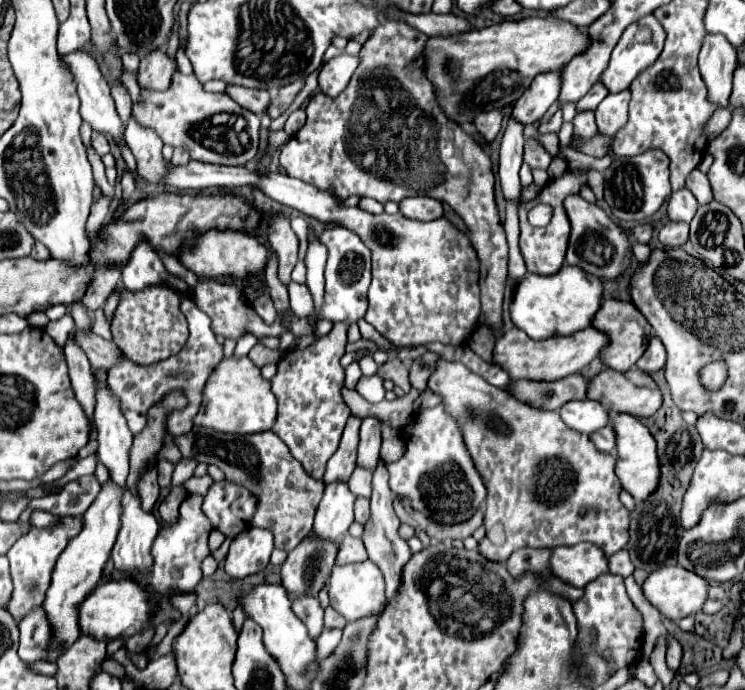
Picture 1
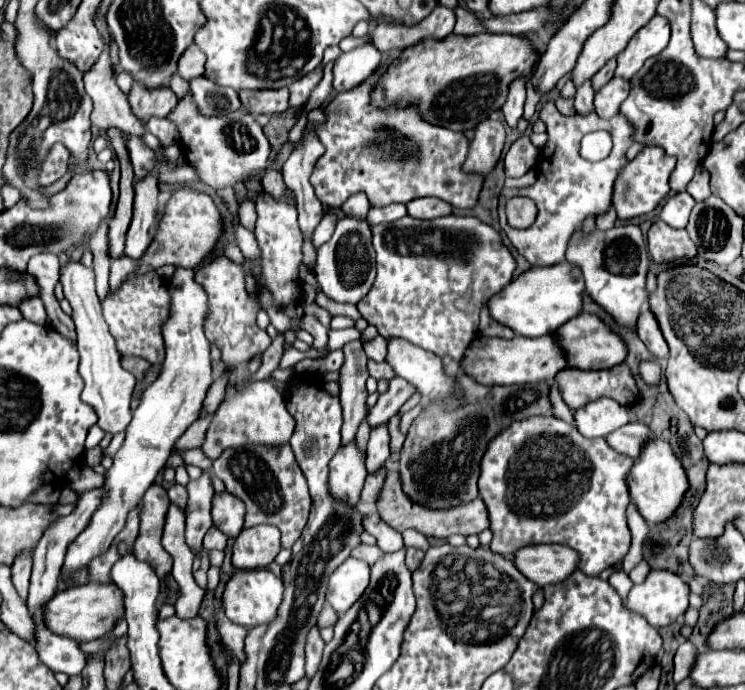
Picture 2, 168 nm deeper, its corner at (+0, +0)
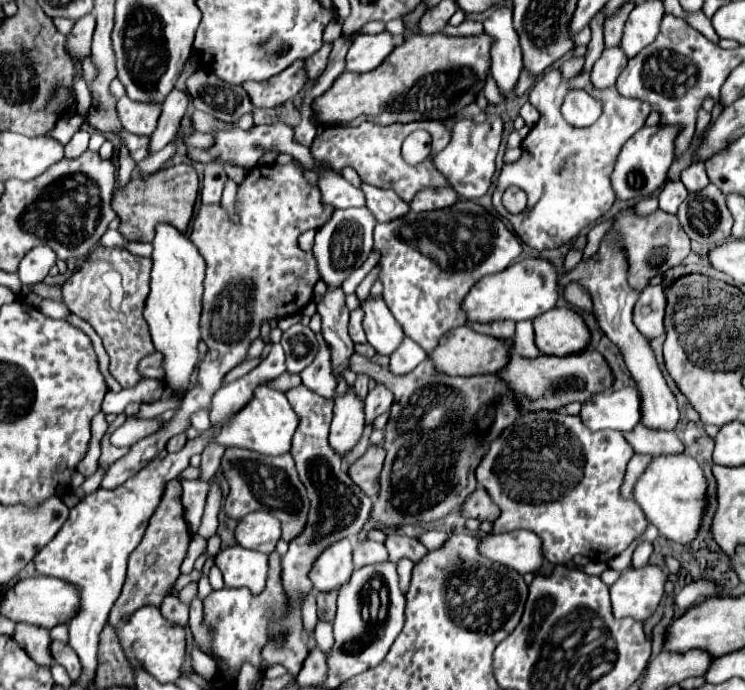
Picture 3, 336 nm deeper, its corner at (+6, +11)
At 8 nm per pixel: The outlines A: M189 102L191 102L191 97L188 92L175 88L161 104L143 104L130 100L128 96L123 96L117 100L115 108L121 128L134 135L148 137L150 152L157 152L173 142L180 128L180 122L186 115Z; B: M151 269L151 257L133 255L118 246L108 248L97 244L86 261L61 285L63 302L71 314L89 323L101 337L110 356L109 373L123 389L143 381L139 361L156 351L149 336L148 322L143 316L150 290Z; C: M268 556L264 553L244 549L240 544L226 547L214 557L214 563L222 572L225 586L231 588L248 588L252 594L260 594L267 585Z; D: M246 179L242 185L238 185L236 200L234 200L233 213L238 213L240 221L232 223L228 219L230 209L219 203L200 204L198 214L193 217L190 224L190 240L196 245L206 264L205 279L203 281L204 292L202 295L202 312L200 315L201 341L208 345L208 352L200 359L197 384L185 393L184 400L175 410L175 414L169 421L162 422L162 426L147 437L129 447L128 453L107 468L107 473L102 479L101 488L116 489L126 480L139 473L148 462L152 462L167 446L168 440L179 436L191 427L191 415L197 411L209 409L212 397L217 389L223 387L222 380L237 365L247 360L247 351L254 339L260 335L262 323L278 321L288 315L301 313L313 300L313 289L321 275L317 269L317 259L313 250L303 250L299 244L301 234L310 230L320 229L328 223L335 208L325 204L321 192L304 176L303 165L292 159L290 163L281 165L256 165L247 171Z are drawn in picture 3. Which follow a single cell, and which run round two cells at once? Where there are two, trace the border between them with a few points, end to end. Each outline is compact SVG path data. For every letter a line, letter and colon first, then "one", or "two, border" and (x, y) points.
A: two, border (161, 104), (156, 126), (150, 137)
B: one
C: one
D: one

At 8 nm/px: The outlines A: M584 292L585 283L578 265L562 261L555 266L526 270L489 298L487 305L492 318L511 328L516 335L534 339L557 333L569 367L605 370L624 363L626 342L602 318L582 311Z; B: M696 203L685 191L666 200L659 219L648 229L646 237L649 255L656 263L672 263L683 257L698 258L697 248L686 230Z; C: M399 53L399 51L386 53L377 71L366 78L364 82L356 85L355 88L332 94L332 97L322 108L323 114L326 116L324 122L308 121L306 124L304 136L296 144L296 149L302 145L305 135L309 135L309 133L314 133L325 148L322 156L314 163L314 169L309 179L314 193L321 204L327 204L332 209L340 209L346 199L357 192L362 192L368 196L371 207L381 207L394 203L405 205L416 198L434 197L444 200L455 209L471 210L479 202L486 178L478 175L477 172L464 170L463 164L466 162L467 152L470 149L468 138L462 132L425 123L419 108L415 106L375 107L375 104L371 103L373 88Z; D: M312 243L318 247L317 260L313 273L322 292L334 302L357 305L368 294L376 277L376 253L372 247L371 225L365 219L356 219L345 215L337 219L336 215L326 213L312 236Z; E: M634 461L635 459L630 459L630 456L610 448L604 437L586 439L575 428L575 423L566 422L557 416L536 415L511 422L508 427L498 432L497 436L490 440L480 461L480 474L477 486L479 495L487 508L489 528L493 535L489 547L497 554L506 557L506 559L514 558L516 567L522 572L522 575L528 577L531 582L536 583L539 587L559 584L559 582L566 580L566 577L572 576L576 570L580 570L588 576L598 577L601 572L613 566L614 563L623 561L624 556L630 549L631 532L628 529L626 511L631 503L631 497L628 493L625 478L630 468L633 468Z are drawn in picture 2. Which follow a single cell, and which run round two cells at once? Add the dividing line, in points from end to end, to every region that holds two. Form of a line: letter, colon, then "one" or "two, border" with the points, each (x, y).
A: two, border (582, 312), (568, 319), (557, 332)
B: two, border (659, 219), (672, 227), (685, 229)
C: one
D: two, border (337, 219), (332, 235), (318, 247)
E: two, border (514, 557), (514, 553), (520, 547), (555, 542), (569, 546), (579, 556), (579, 569)

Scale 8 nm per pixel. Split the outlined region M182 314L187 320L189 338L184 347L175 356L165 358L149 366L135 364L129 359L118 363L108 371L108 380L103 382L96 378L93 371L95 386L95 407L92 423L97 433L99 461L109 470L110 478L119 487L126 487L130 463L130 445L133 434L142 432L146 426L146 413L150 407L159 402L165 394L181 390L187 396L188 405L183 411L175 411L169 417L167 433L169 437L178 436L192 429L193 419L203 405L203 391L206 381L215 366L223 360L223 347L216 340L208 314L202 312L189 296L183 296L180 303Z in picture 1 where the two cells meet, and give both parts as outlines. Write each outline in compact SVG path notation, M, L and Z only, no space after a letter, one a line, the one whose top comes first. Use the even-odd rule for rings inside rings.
M183 296L180 303L182 314L187 320L189 328L189 338L184 347L175 356L165 358L149 366L135 364L129 359L123 363L118 363L117 367L112 367L108 371L107 383L113 389L114 395L118 396L121 402L122 415L127 420L133 434L142 432L146 426L146 413L150 407L159 402L165 394L181 390L187 396L188 405L183 411L175 411L169 417L167 423L167 433L169 437L178 436L189 432L192 429L193 419L203 405L203 391L206 381L215 366L223 360L223 347L216 340L216 335L212 332L210 324L212 320L208 314L202 312L189 296Z
M95 370L93 371L93 380L95 386L95 407L92 423L95 426L95 433L97 433L96 440L99 445L97 456L99 461L108 468L111 480L115 484L119 484L119 487L125 488L126 478L130 469L128 453L130 453L133 433L126 418L122 415L120 399L114 395L114 391L110 389L107 381L98 380Z

